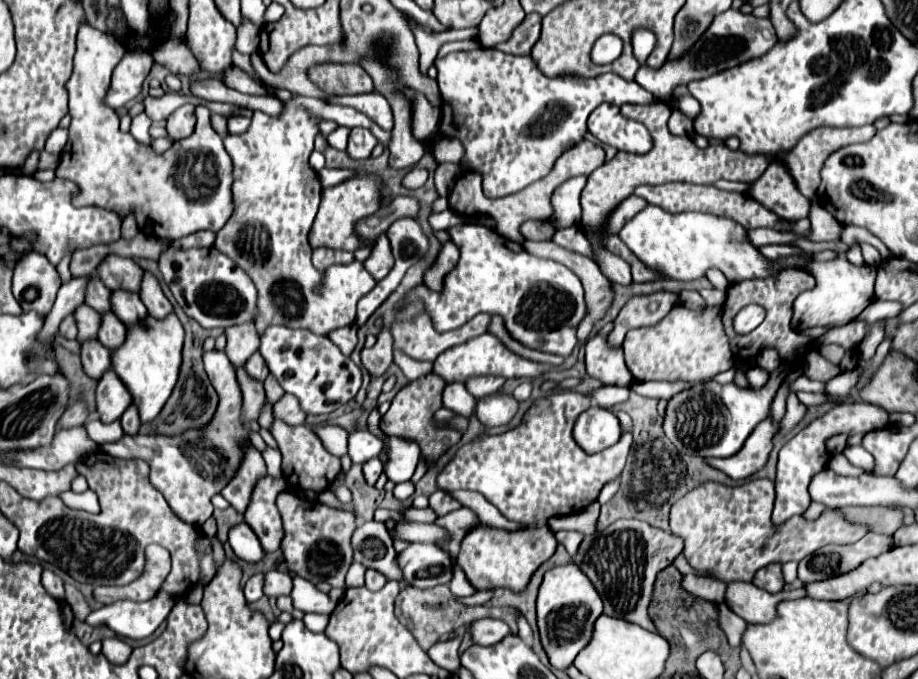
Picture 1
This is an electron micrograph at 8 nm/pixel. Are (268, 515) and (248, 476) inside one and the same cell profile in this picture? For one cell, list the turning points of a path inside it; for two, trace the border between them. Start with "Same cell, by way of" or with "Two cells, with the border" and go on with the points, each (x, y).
Two cells, with the border (244, 514), (247, 507), (251, 504), (253, 489), (268, 474)

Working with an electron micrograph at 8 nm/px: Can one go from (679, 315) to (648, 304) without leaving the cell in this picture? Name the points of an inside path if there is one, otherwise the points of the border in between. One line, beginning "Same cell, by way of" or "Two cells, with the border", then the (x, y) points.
Two cells, with the border (622, 337), (625, 329), (657, 325), (680, 302)

